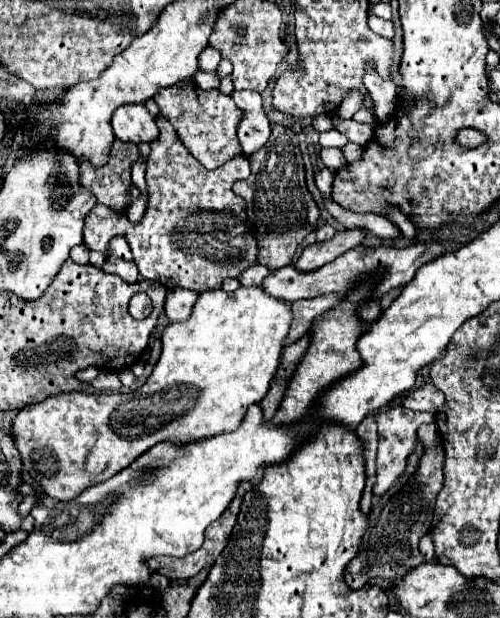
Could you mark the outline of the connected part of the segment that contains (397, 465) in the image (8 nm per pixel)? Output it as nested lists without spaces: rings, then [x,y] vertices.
[[[395,406],[395,408],[383,410],[377,414],[379,448],[377,448],[377,476],[375,476],[375,486],[373,486],[373,492],[377,496],[385,494],[391,488],[391,484],[403,474],[407,458],[413,452],[415,442],[417,442],[417,428],[422,424],[434,422],[434,420],[435,416],[431,412],[415,412],[403,406]]]

